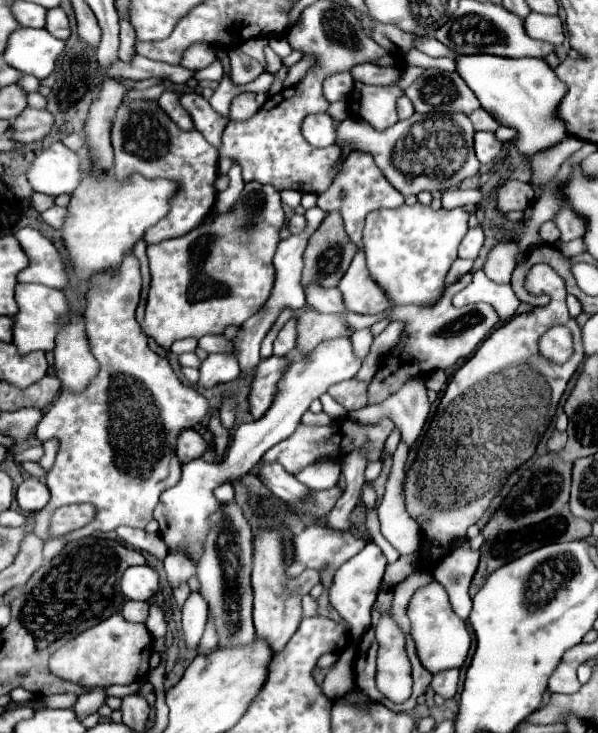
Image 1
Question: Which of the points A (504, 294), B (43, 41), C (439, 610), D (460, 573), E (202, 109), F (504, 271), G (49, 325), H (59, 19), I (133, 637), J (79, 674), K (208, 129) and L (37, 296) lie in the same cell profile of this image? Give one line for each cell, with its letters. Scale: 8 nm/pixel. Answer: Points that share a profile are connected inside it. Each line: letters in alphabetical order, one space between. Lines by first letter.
A
B
C
D
E K
F
G L
H
I J

